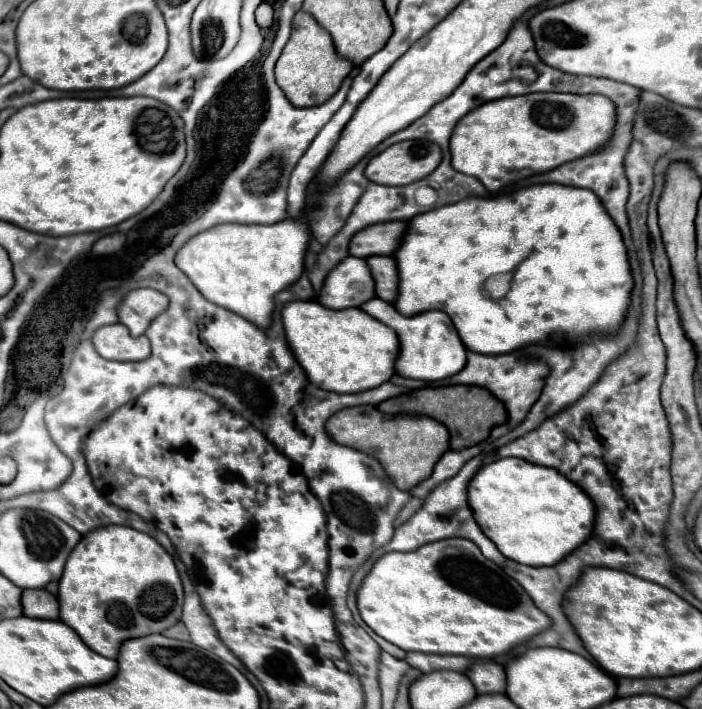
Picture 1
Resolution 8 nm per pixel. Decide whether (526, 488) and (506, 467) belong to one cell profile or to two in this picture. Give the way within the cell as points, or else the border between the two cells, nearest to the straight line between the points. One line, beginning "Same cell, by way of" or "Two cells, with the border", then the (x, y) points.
Same cell, by way of (526, 481)

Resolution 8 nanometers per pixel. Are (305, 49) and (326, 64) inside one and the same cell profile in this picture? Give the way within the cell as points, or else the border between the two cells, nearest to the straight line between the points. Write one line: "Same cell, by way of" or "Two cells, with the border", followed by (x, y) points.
Same cell, by way of (315, 58)

